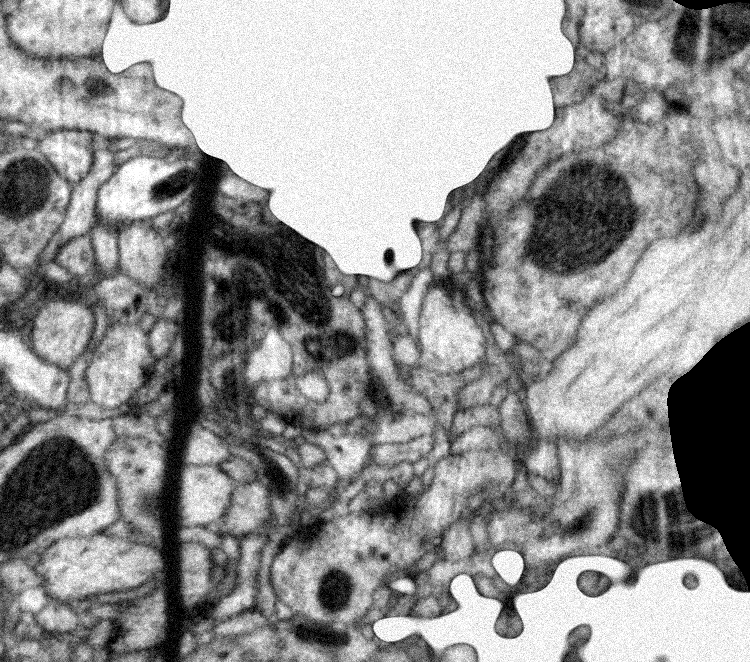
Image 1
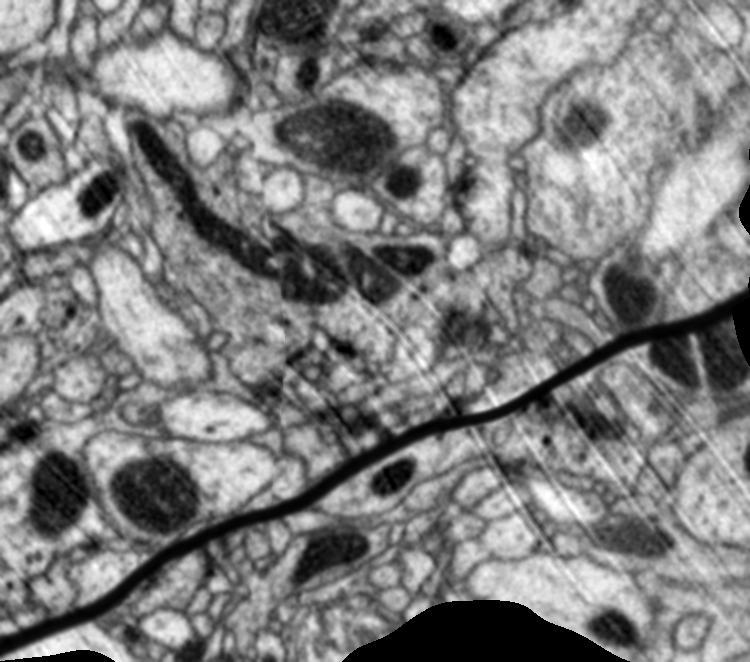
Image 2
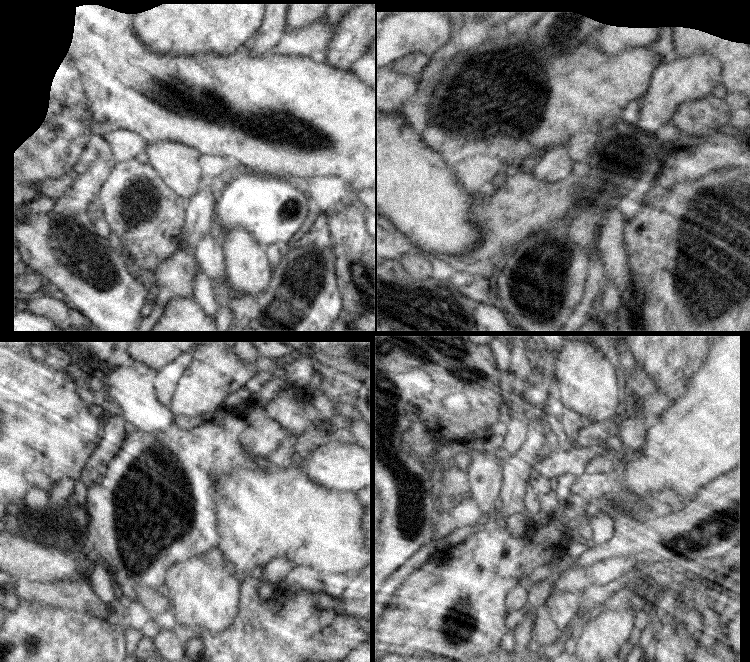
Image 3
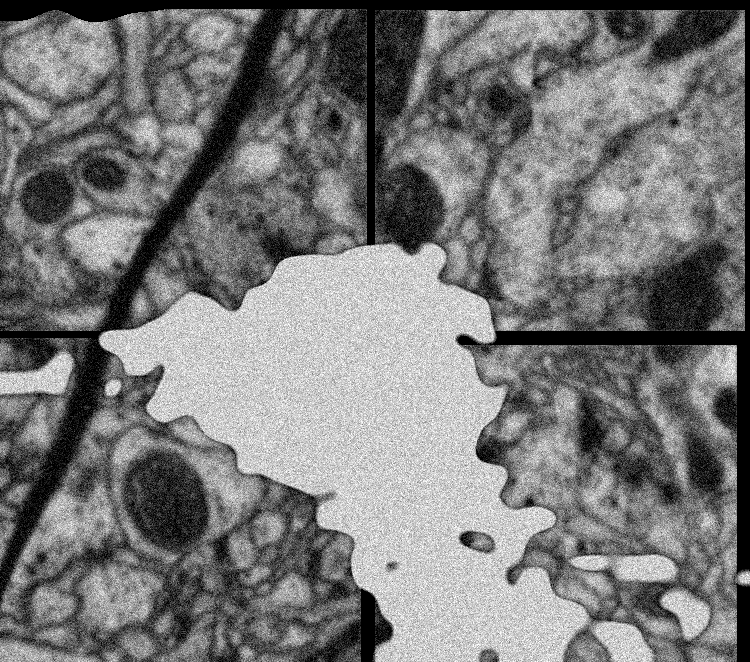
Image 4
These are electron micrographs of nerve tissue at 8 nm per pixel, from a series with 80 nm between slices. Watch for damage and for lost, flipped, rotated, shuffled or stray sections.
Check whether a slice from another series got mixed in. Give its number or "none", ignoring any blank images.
none

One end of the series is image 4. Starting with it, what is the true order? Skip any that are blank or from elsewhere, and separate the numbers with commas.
4, 2, 1, 3

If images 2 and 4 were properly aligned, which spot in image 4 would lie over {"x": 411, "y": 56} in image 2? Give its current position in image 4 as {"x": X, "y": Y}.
{"x": 471, "y": 119}

